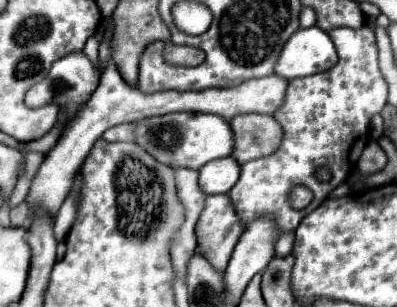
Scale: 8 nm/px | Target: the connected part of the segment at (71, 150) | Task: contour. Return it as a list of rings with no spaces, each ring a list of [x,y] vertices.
[[[110,60],[106,64],[100,84],[98,84],[96,92],[90,96],[88,104],[84,104],[84,108],[80,108],[80,112],[76,112],[76,116],[72,116],[66,130],[58,138],[58,142],[46,152],[44,162],[36,170],[28,198],[26,198],[30,216],[32,216],[32,210],[44,208],[52,216],[52,220],[56,220],[56,212],[60,210],[60,204],[68,196],[80,164],[84,162],[86,154],[90,152],[90,148],[94,146],[94,142],[100,138],[100,134],[106,128],[112,128],[112,126],[124,124],[124,122],[134,122],[134,120],[146,118],[146,116],[168,114],[168,112],[208,112],[208,114],[224,116],[224,120],[232,120],[238,114],[272,114],[282,104],[286,86],[288,86],[286,80],[272,74],[272,76],[266,76],[260,80],[256,78],[256,80],[242,82],[240,86],[232,86],[232,88],[210,88],[210,90],[202,90],[202,92],[162,90],[162,92],[144,94],[144,92],[140,92],[140,88],[132,88],[132,86],[124,84],[124,78],[120,76],[120,72],[116,72],[114,60]]]

